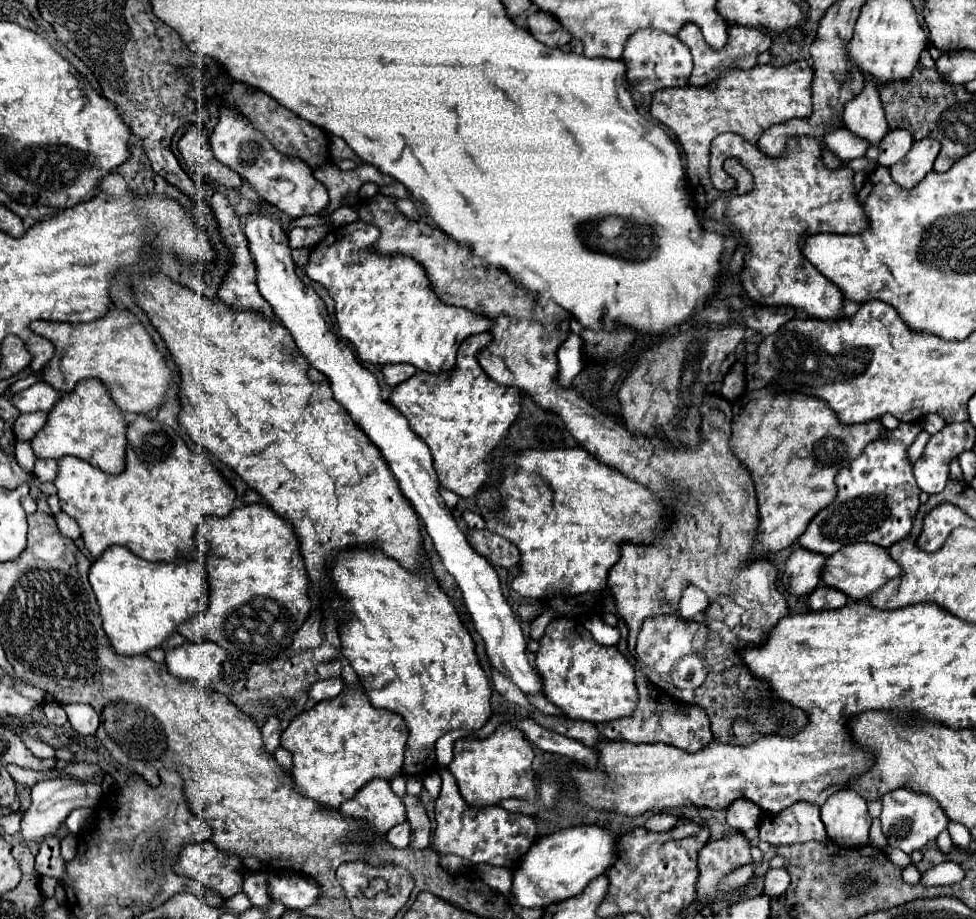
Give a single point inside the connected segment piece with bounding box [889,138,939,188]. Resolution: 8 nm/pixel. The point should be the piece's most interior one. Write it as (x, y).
(918, 163)

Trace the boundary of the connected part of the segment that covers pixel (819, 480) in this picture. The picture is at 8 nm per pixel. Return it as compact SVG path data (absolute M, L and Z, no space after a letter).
M775 388L743 392L743 396L733 402L731 426L731 448L751 470L757 490L757 502L761 512L761 536L757 536L753 550L759 556L791 546L807 530L809 522L837 498L837 472L845 464L855 460L869 442L881 438L887 432L879 420L869 420L865 424L841 424L841 420L837 420L837 414L823 400L817 400L815 396L805 396L801 392L779 392Z

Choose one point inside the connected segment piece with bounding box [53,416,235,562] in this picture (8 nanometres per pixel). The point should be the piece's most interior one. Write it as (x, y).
(153, 508)

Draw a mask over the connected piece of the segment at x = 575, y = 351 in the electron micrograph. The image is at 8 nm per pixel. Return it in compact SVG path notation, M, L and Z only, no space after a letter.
M569 334L569 338L561 344L557 358L559 358L559 370L557 370L557 384L567 388L573 384L575 376L583 368L583 356L581 356L581 338L577 334Z

